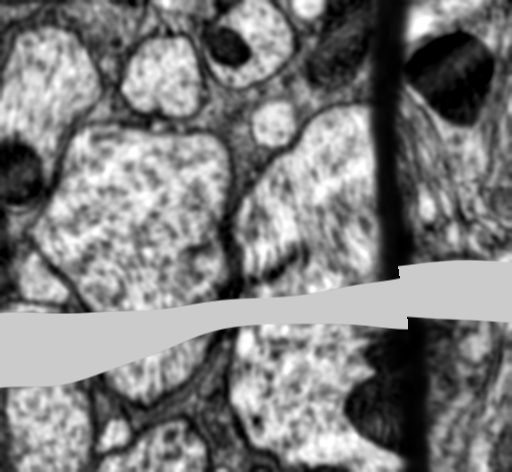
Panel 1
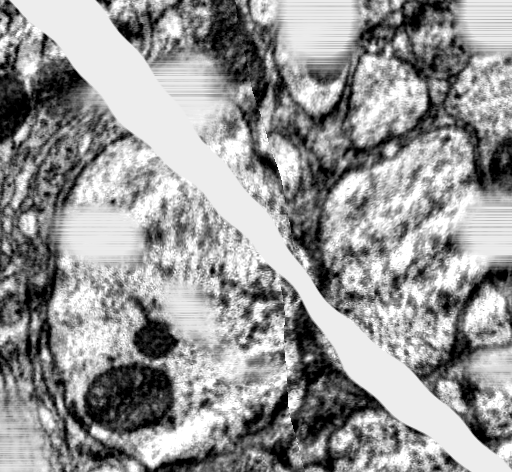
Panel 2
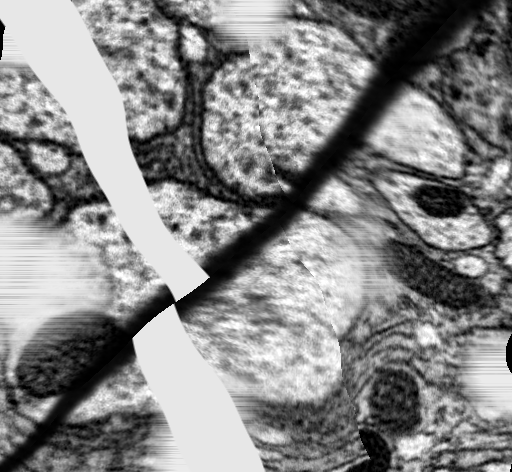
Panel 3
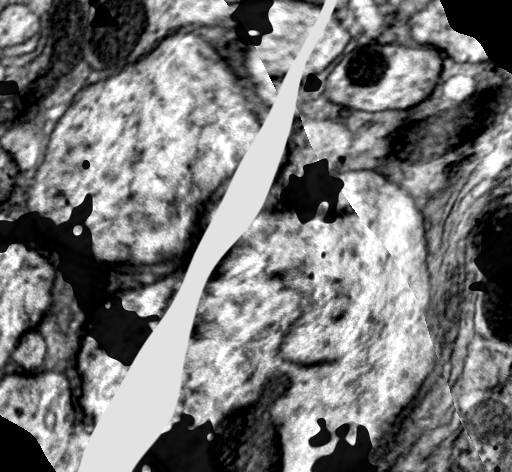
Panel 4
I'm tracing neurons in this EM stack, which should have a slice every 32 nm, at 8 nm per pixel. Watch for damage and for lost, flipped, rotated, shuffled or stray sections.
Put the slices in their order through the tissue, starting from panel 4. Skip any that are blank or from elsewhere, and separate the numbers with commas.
4, 3, 1, 2

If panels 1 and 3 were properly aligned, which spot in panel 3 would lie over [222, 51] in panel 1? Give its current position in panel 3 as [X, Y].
[436, 197]

